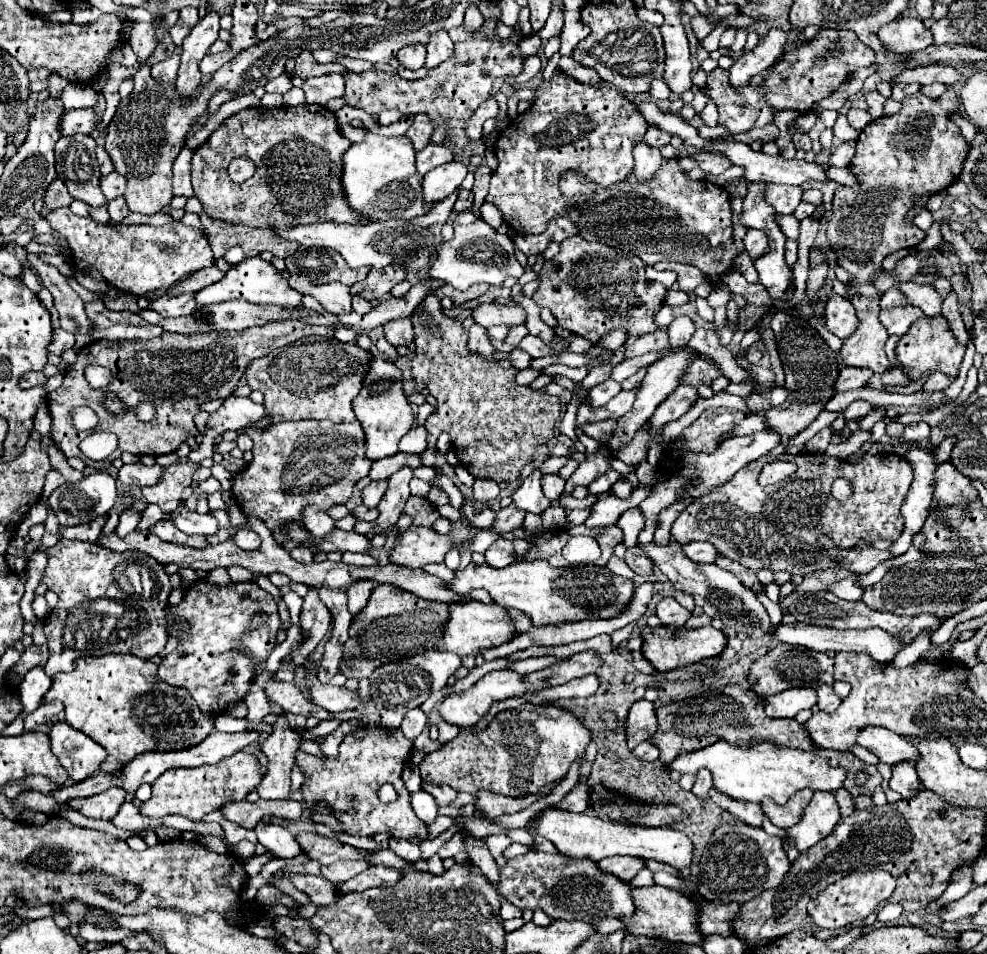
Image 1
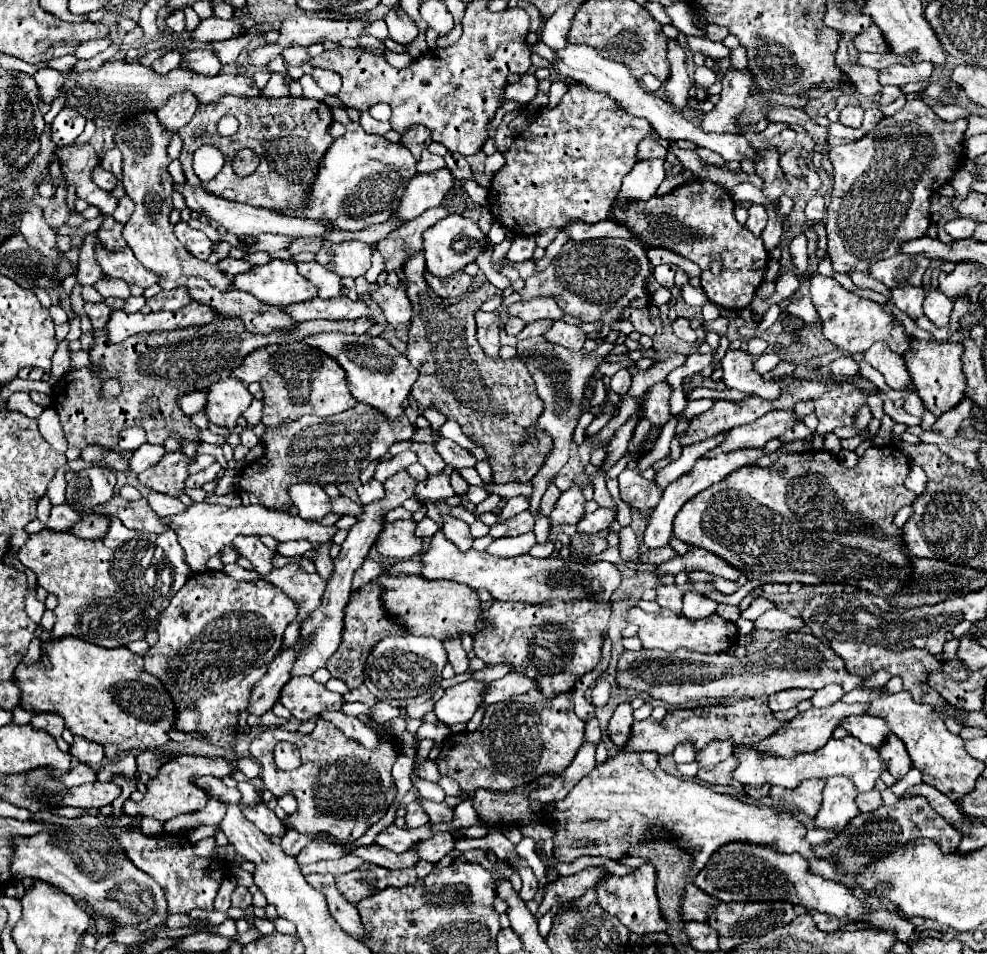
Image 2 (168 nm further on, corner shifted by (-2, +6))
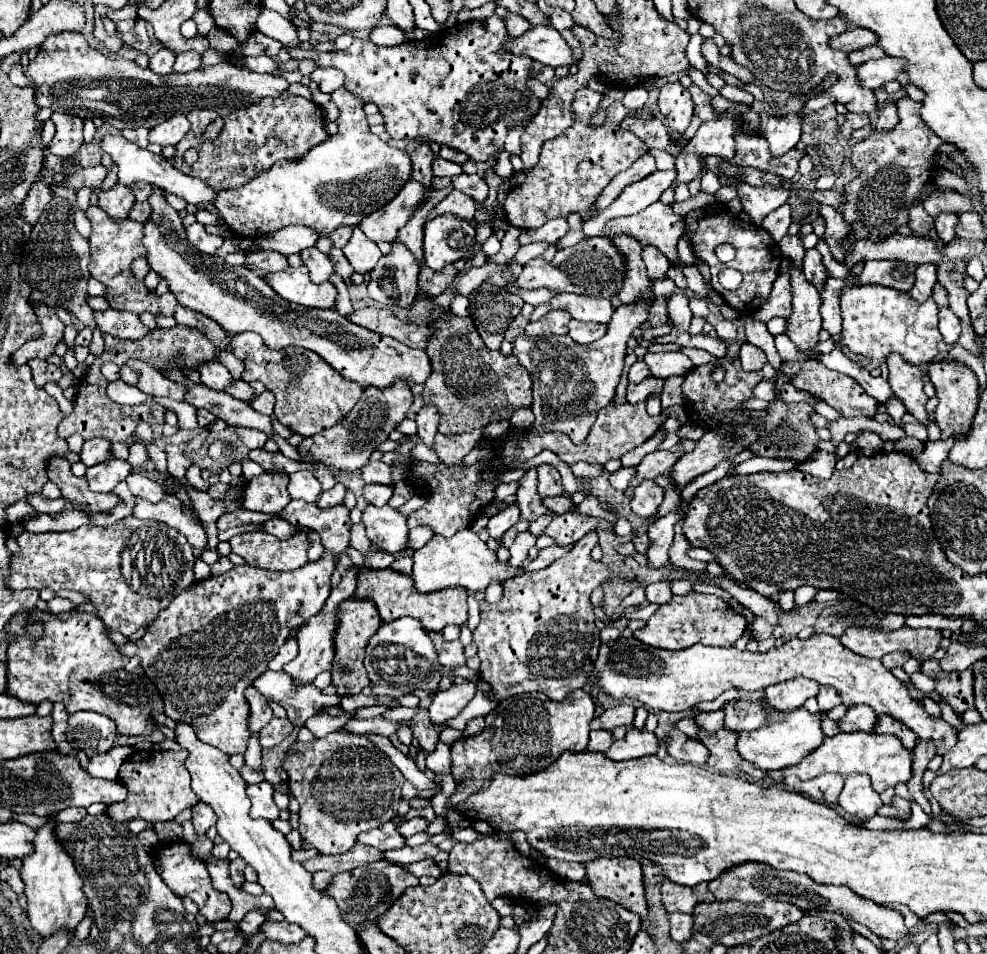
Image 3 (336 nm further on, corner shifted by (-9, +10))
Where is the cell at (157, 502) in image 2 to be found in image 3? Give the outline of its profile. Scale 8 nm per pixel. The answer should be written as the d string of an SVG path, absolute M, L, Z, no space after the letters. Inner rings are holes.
M130 474L126 478L126 482L128 482L128 488L134 496L146 498L150 502L160 502L160 498L166 496L166 494L160 494L160 486L156 486L150 478L144 478L142 474Z

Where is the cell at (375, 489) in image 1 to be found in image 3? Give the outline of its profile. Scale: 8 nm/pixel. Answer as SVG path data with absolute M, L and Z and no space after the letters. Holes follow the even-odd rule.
M368 484L364 486L364 498L374 504L374 506L384 506L388 504L392 496L392 488L390 486L382 486L382 484Z

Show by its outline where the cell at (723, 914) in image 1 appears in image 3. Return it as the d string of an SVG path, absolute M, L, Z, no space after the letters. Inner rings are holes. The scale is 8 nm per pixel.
M664 880L662 888L662 904L666 908L666 912L684 912L684 914L692 914L694 906L698 902L714 902L712 892L708 890L708 884L702 882L700 886L680 886L674 882Z

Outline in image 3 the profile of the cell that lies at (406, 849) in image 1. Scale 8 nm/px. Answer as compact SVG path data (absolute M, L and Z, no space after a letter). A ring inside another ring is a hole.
M384 822L384 826L378 826L374 830L368 830L364 834L360 834L358 842L378 848L378 850L392 850L392 848L402 848L404 846L404 838L400 838L400 834L396 834L396 828L392 830L390 824Z

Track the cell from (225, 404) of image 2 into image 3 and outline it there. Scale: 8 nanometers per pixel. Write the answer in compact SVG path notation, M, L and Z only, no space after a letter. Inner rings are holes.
M216 360L202 362L202 364L198 366L198 372L200 372L200 380L202 380L206 386L212 386L214 390L224 390L224 388L232 382L232 376L228 374L226 366L222 366L222 364L216 362Z

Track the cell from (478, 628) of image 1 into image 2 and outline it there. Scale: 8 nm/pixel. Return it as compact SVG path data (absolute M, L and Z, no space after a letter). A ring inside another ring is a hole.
M383 574L375 582L385 588L383 606L389 614L397 616L405 628L415 636L433 636L439 640L461 638L461 634L473 636L477 630L483 630L487 624L481 620L481 600L475 590L463 584L449 580L427 580L421 576L409 574Z

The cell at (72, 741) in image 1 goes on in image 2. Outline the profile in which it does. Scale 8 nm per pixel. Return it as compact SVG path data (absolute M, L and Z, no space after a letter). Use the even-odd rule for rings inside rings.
M75 736L71 748L69 748L69 754L81 762L81 764L89 764L89 766L95 766L103 760L103 746L97 744L97 742L91 742L91 740L85 740L81 736Z

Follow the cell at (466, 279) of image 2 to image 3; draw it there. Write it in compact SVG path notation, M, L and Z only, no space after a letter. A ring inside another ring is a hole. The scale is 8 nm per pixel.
M422 266L420 278L418 278L418 294L426 296L426 298L442 294L444 290L448 290L452 286L456 274L458 274L458 270L454 266L446 266L440 272L434 272L434 270L428 270L428 266Z

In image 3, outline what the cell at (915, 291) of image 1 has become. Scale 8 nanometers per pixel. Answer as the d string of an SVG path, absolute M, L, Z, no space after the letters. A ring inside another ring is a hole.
M940 308L940 334L944 338L946 344L956 344L960 338L960 320L956 318L956 314L952 314L952 310L948 308Z

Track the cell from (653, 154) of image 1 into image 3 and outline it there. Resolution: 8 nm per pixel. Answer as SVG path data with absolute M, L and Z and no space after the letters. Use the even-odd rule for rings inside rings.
M656 170L650 176L646 176L640 182L634 182L632 186L626 186L620 194L620 198L616 198L616 202L608 208L602 210L598 214L598 226L604 226L608 220L618 218L618 216L632 216L638 214L640 210L648 208L652 202L656 202L660 198L660 194L672 184L672 180L676 178L674 170Z

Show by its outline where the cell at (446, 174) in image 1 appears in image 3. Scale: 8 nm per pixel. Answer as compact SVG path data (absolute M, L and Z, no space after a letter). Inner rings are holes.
M408 180L408 184L404 184L404 188L396 194L396 198L392 198L382 208L366 216L358 226L374 242L380 240L392 242L398 230L408 222L408 218L414 214L418 204L424 202L426 196L428 188L424 188L416 180Z

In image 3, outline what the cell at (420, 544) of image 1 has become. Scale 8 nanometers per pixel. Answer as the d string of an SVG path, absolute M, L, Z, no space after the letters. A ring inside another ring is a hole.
M366 506L362 514L366 536L378 548L396 554L402 552L408 544L408 526L406 518L390 506Z

